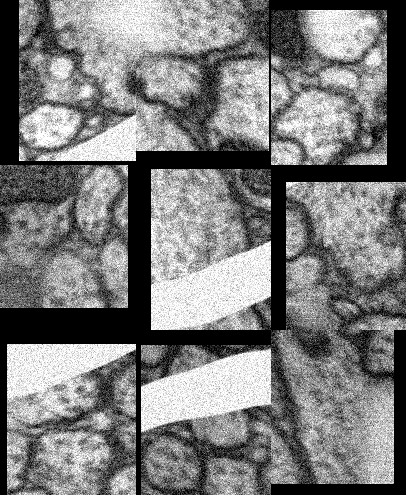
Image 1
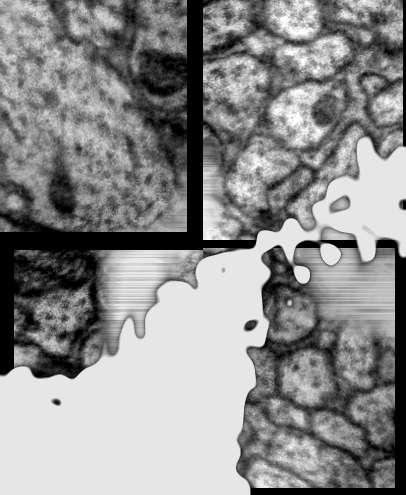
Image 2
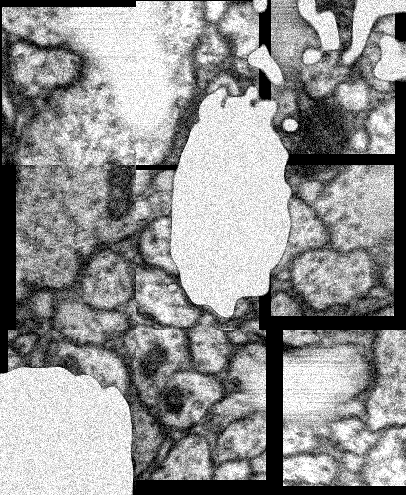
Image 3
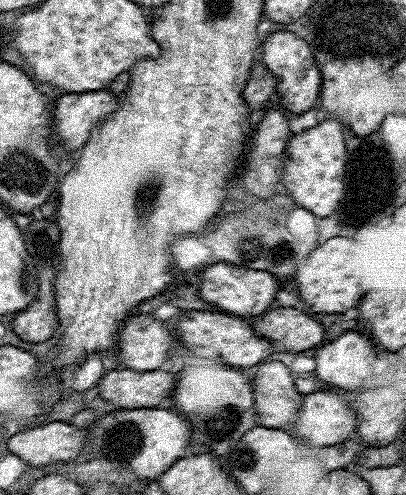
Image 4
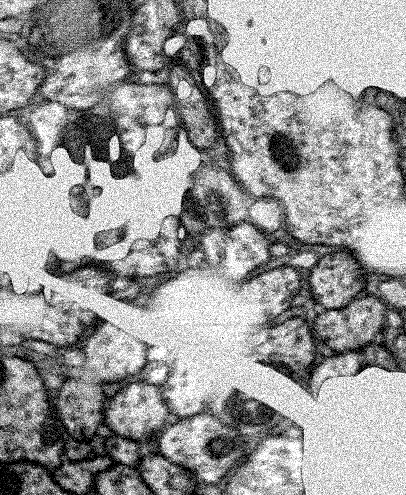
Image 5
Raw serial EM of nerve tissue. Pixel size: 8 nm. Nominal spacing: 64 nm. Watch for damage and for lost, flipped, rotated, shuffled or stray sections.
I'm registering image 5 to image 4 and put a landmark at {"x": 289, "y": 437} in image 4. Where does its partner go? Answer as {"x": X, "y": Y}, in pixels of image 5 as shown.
{"x": 165, "y": 430}

